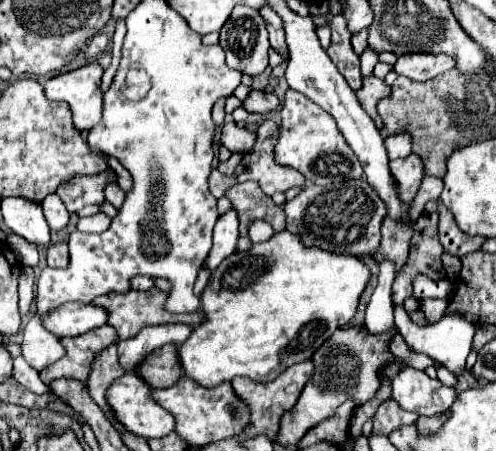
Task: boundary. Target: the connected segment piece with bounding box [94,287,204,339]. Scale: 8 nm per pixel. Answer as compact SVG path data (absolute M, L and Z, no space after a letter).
M130 289L128 293L108 293L108 295L100 295L94 299L94 305L100 305L108 311L108 323L118 331L120 339L130 339L134 337L142 327L146 325L162 325L162 323L184 323L190 327L200 325L202 313L168 313L166 311L166 299L168 295L160 289L150 289L150 291L136 291Z

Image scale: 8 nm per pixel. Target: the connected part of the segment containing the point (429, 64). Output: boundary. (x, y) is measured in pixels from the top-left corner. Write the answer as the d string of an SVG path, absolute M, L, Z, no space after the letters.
M408 53L400 55L394 63L394 71L398 75L410 77L414 81L428 81L436 75L454 69L456 61L450 55L428 55L428 53Z

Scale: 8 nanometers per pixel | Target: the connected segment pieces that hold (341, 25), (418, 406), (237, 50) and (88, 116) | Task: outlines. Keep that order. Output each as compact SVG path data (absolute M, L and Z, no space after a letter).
M342 15L332 19L332 43L330 43L330 59L338 67L338 71L346 77L348 85L358 91L362 85L362 73L360 73L360 63L358 55L354 53L350 45L352 33L348 31L346 19Z
M404 367L392 379L392 399L406 411L418 415L440 415L452 407L458 391L442 385L438 379L430 379L424 371Z
M234 7L220 31L220 45L232 69L256 77L268 67L268 31L260 13L250 7Z
M94 61L80 69L56 75L44 83L44 93L52 101L66 101L74 115L74 125L80 131L92 129L102 115L102 73Z

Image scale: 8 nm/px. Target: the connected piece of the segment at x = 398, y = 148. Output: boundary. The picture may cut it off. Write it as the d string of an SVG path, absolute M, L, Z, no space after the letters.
M398 131L390 137L386 137L386 151L388 157L406 157L412 147L412 137L408 135L408 131Z

